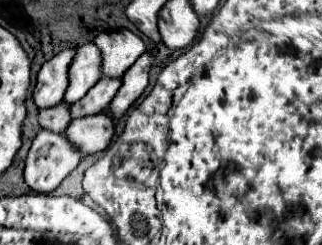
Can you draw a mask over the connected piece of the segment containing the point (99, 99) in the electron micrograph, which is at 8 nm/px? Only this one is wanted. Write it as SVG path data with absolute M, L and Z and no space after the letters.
M101 77L99 83L95 83L87 91L87 95L83 99L79 99L77 103L71 105L73 119L105 111L109 107L109 103L113 101L113 97L117 95L119 87L121 87L121 79L105 79L105 77Z

